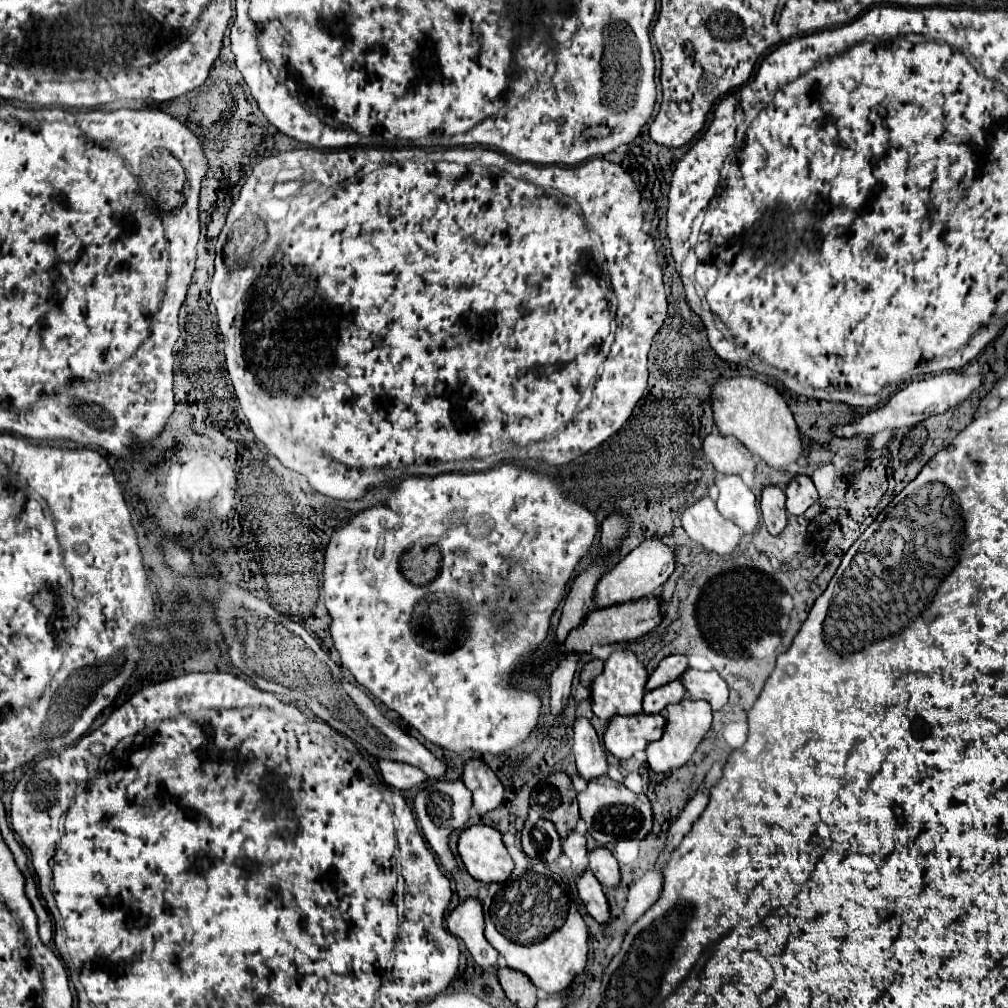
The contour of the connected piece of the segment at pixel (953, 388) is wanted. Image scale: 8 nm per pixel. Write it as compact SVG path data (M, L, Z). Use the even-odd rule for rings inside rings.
M940 373L934 377L926 377L922 381L914 381L910 385L906 385L904 389L900 389L884 407L878 407L870 413L866 413L864 417L860 417L858 421L850 423L850 425L838 425L836 429L832 429L838 437L852 437L852 435L864 435L864 437L872 437L878 431L884 429L898 429L898 427L912 427L922 423L924 419L932 417L932 415L940 415L956 405L960 405L962 401L966 401L978 387L982 385L982 375L964 375L964 373Z

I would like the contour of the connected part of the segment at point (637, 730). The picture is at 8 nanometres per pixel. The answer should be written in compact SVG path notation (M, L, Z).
M662 715L614 717L604 733L606 749L618 759L628 759L636 751L644 751L652 741L662 737L666 719Z

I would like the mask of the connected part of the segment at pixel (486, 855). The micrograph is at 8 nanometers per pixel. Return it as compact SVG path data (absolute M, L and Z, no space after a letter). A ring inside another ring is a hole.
M488 825L464 829L458 839L458 853L466 871L482 883L502 883L514 869L514 861L502 843L502 833Z

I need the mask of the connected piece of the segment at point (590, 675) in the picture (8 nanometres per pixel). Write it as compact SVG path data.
M590 661L590 663L584 665L584 669L582 669L582 673L580 673L580 683L582 683L586 689L590 689L592 681L602 673L602 665L604 665L604 661Z

